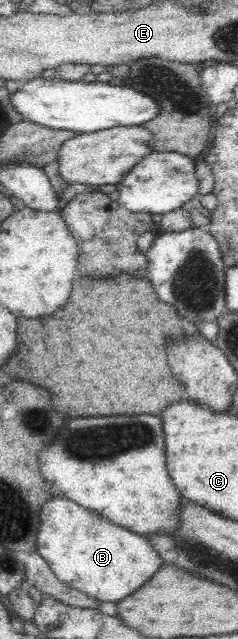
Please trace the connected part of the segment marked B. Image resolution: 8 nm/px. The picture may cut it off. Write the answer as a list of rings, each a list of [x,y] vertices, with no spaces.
[[[59,493],[42,506],[40,517],[41,528],[37,535],[36,552],[44,558],[61,582],[88,594],[91,598],[96,598],[101,603],[120,603],[125,596],[139,590],[159,570],[163,562],[147,538],[113,524],[99,513],[79,506]]]

